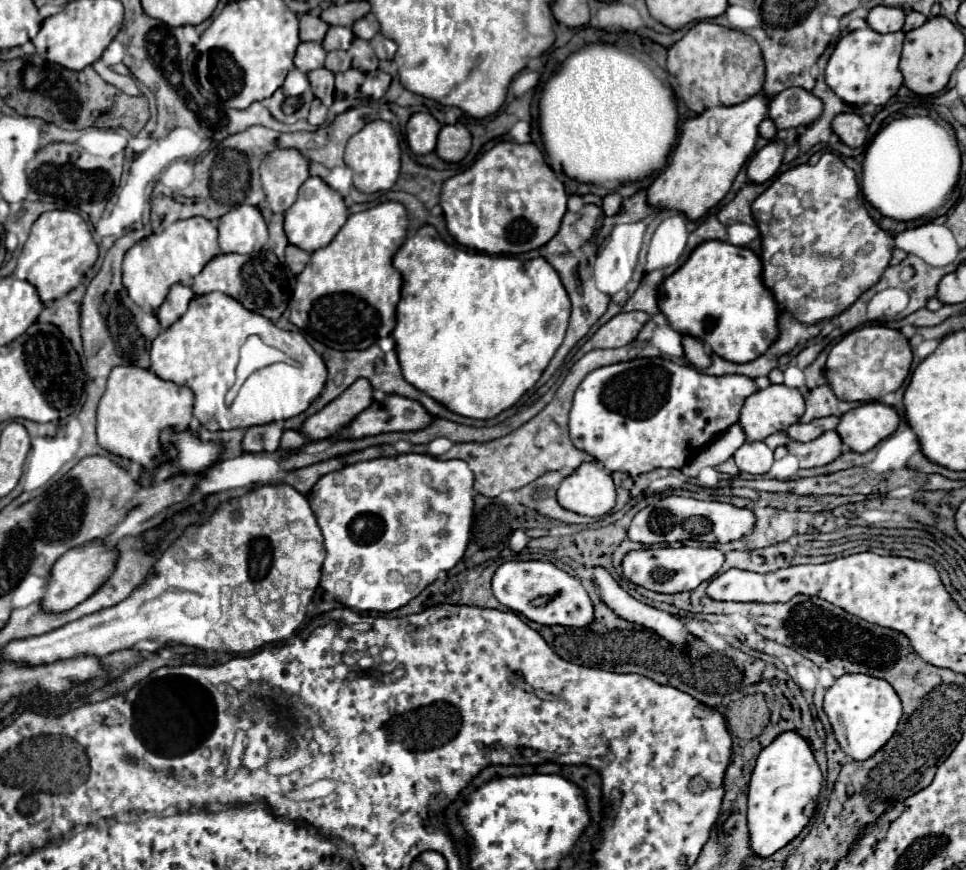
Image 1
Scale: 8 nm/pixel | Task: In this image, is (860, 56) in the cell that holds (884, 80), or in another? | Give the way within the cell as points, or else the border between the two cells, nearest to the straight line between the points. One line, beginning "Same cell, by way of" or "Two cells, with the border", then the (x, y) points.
Same cell, by way of (872, 70)

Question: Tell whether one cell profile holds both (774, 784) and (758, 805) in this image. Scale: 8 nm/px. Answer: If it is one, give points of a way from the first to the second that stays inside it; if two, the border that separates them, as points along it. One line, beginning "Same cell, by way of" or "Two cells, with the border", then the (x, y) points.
Same cell, by way of (766, 797)

